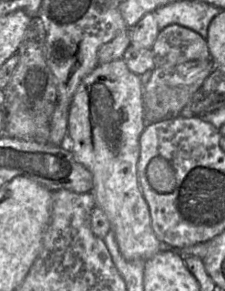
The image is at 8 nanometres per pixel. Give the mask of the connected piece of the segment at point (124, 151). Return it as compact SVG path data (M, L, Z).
M123 58L98 64L82 79L72 98L68 113L67 146L73 152L76 160L92 174L91 194L95 199L96 206L106 213L110 221L110 229L114 232L119 250L126 260L148 260L162 251L178 252L183 259L187 256L203 259L208 250L208 242L174 248L160 241L152 229L149 207L142 195L137 176L137 163L140 154L139 138L147 125L142 94L143 86L140 76L128 69Z

